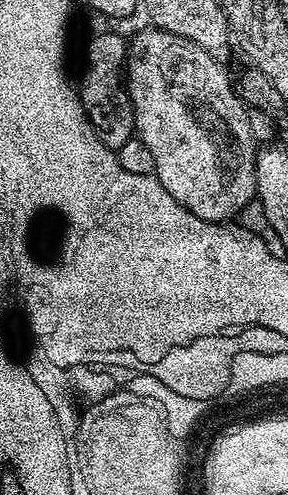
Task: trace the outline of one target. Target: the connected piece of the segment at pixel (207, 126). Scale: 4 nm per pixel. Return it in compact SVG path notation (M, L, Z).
M146 28L141 30L135 38L130 38L129 52L125 62L125 84L127 93L131 97L131 106L135 112L137 138L142 143L145 143L145 146L149 147L150 154L153 155L153 163L155 164L153 176L161 183L161 187L165 187L165 191L169 191L169 195L173 195L173 199L177 199L177 203L181 203L181 207L185 207L189 212L206 221L230 222L232 219L238 218L240 211L250 201L256 200L257 197L255 191L255 155L257 144L255 145L255 137L251 134L251 121L247 118L247 113L249 114L248 106L240 99L238 93L235 92L232 78L227 78L227 73L223 70L226 68L220 62L214 61L201 47L197 47L195 41L178 37L164 29Z

